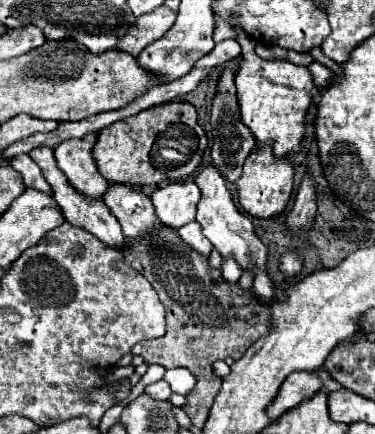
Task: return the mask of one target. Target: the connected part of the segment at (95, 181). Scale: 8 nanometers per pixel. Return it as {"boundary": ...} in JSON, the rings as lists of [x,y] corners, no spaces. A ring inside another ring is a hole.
{"boundary":[[[70,138],[54,146],[54,158],[58,168],[66,174],[70,184],[82,194],[98,200],[106,192],[108,182],[98,172],[92,158],[94,138]]]}

